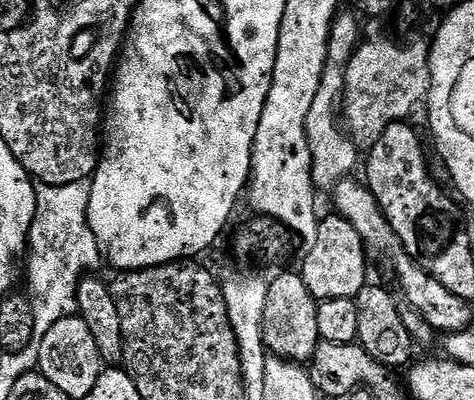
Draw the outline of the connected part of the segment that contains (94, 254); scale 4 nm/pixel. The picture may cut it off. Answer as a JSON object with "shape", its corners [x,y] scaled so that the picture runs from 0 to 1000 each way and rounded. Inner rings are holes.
{"shape":[[[188,458],[131,468],[78,468],[78,530],[61,575],[57,650],[61,718],[74,750],[74,840],[84,843],[116,803],[165,785],[162,715],[217,640],[188,560]]]}

